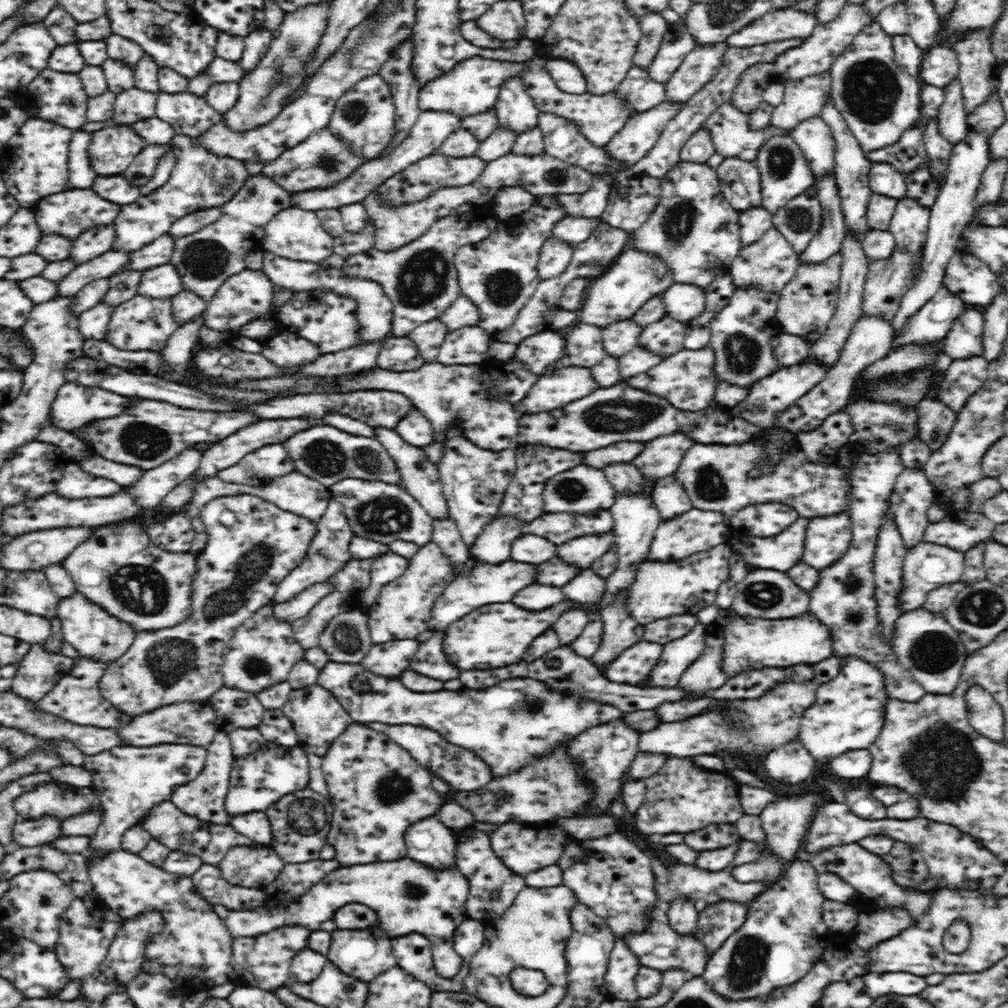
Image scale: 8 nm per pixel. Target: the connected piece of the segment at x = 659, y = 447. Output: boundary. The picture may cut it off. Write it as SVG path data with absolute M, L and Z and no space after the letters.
M676 432L672 436L660 436L645 443L640 454L631 462L639 471L651 480L660 480L673 476L683 454L695 442L685 434Z

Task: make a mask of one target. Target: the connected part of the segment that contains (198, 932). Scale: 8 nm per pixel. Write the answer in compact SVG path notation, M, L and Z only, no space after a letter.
M123 848L98 855L87 850L88 870L94 892L123 919L136 918L155 910L164 917L164 928L146 943L141 970L146 974L164 974L177 990L207 990L237 980L231 963L233 936L213 905L196 894L192 877L170 874Z

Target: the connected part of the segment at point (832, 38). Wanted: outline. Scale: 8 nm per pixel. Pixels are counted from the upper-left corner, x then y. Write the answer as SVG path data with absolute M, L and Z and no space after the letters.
M846 2L838 14L836 20L828 24L818 24L812 31L808 40L803 40L800 46L792 50L782 51L777 54L776 60L769 63L756 63L749 66L740 76L731 96L729 105L737 108L740 112L749 114L754 112L762 99L762 92L772 83L786 82L786 80L800 80L806 76L814 76L829 70L834 59L852 42L857 34L867 25L874 21L863 9L863 4L850 4Z

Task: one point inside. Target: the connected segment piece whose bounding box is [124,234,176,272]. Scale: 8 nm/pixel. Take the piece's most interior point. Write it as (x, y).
(159, 252)

